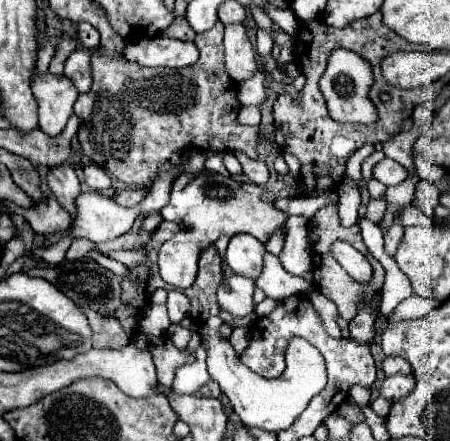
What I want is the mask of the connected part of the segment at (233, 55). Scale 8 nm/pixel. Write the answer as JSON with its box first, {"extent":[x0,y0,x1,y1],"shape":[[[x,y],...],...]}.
{"extent":[224,25,258,83],"shape":[[[228,25],[224,33],[224,57],[228,59],[226,73],[234,83],[242,83],[258,71],[252,43],[248,41],[246,29],[242,25]]]}

